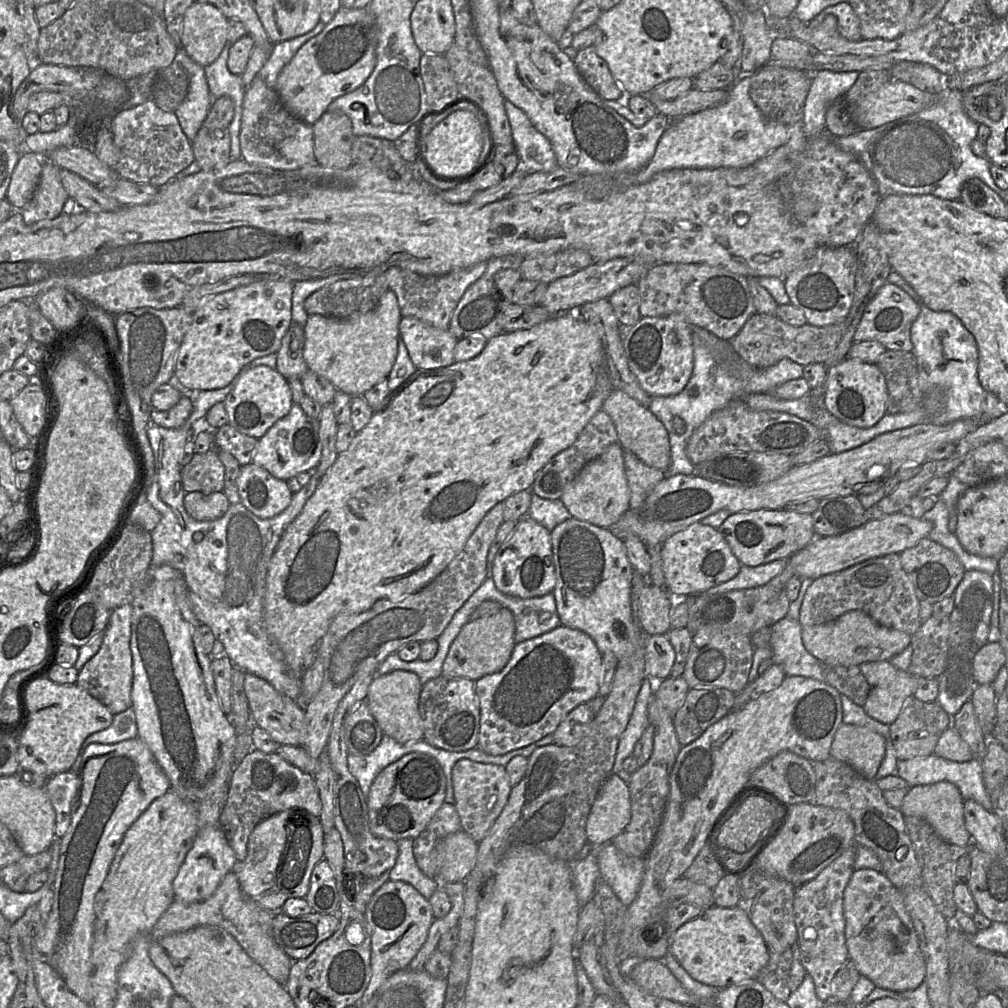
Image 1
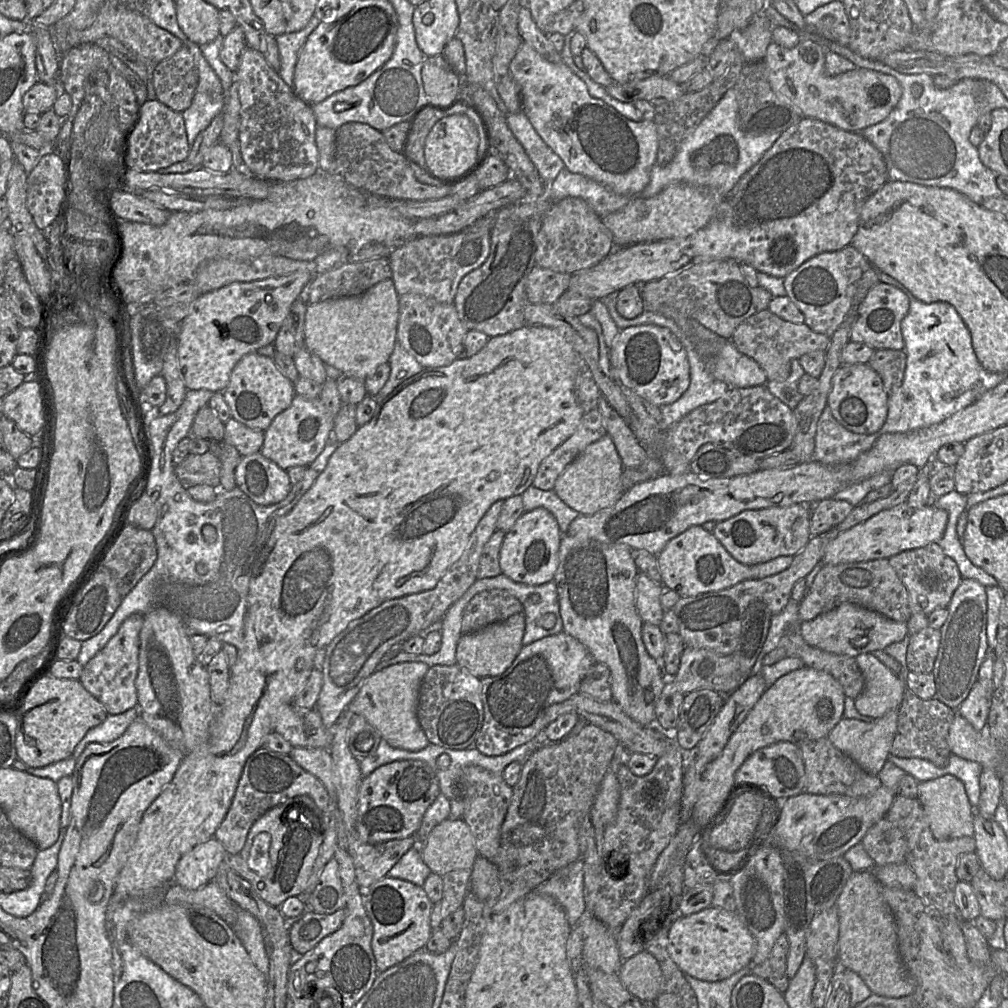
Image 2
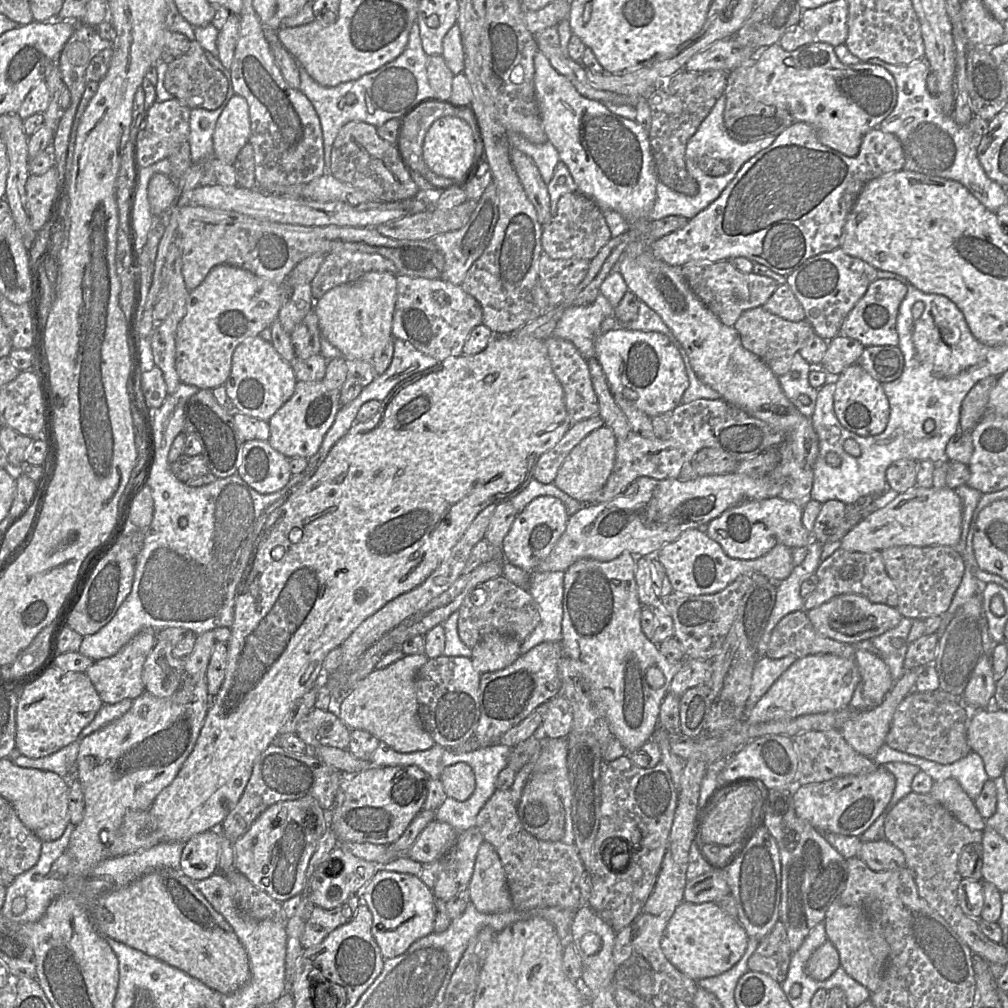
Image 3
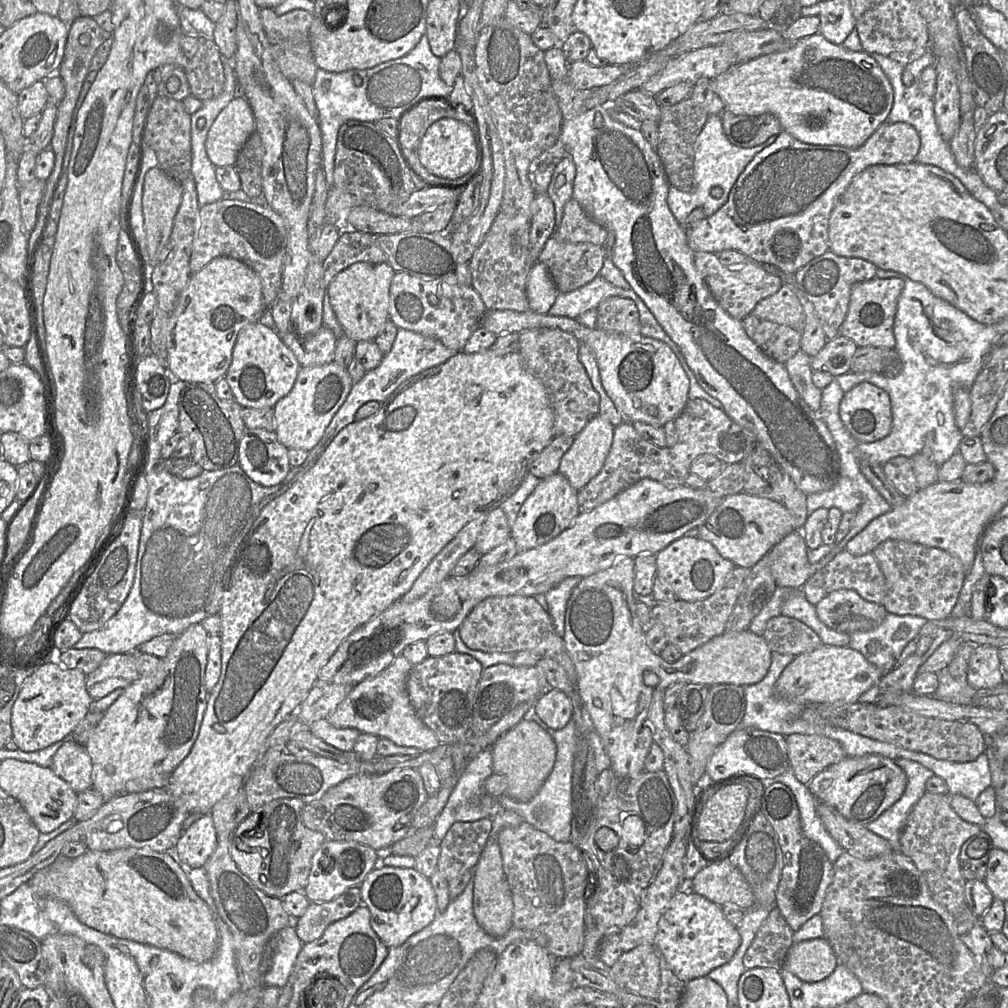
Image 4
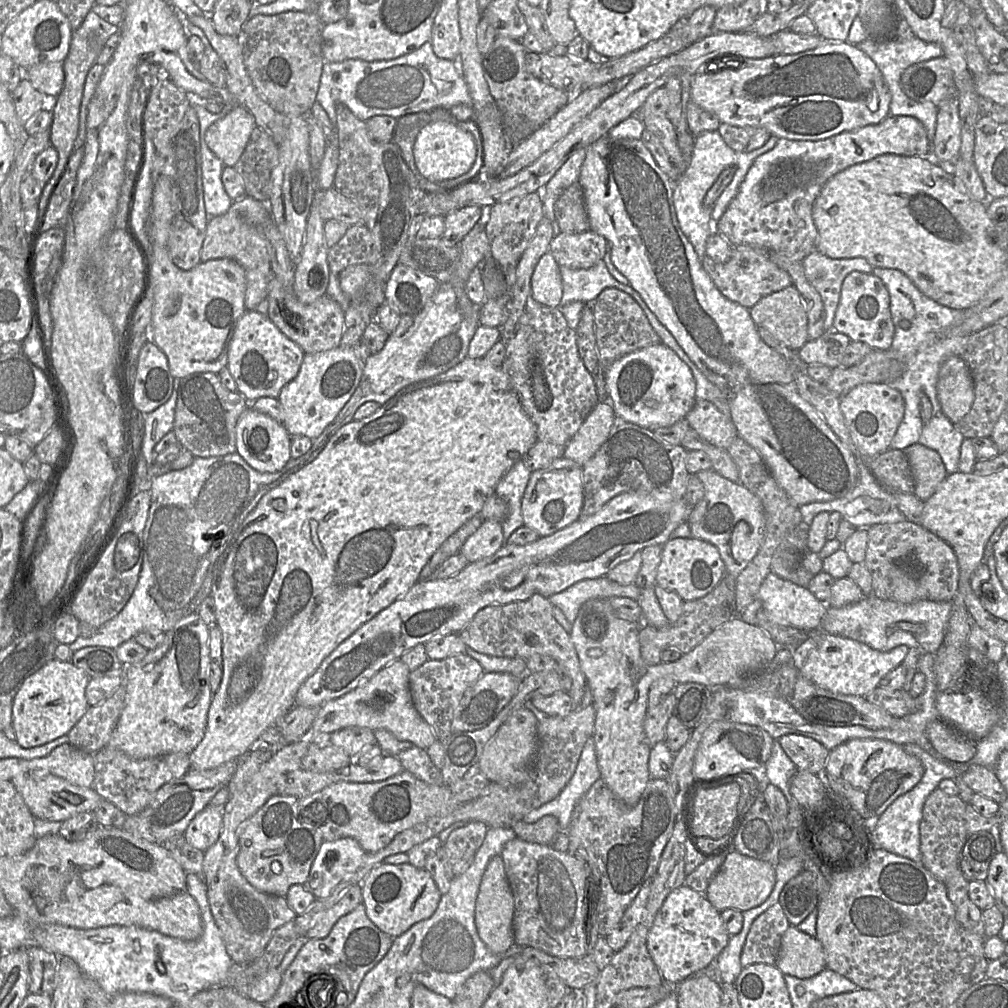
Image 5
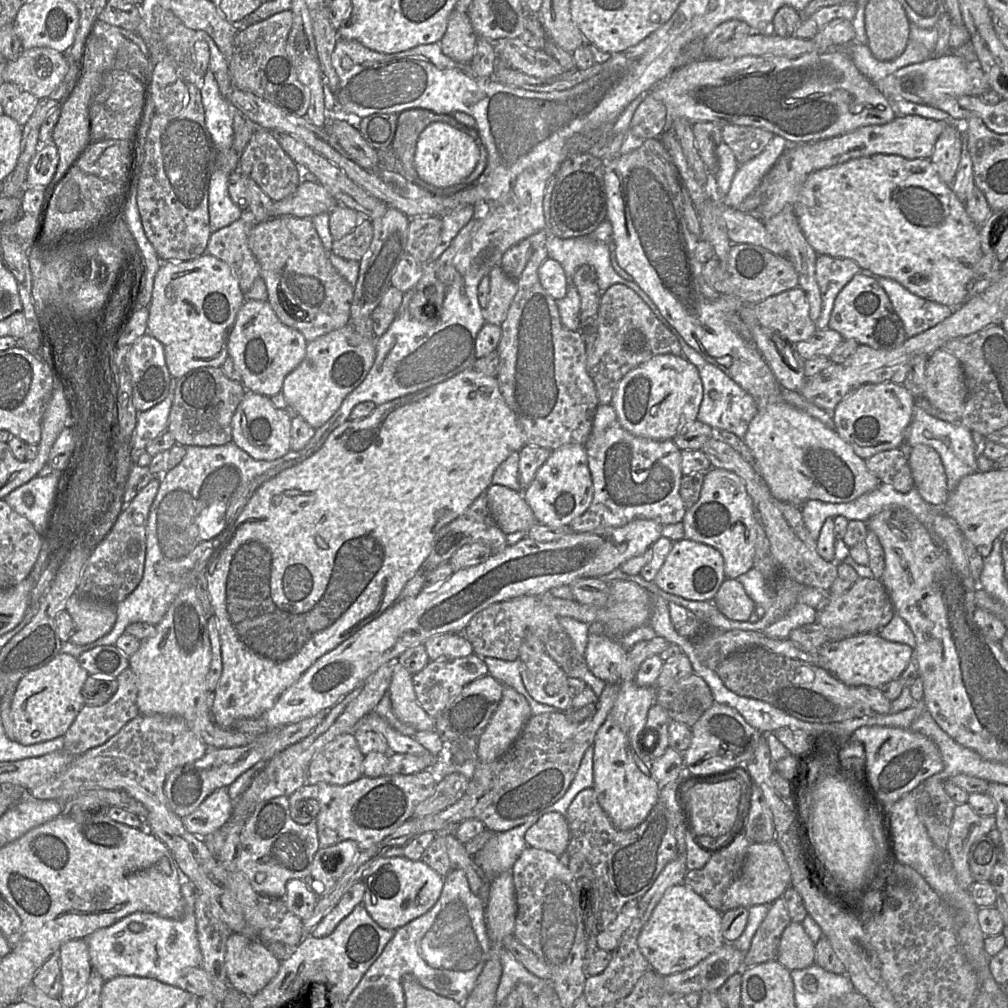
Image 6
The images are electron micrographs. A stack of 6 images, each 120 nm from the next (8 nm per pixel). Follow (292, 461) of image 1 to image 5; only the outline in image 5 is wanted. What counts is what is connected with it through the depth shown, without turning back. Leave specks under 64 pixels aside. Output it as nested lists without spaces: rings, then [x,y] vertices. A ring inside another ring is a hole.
[[[338,346],[328,351],[305,353],[297,376],[281,389],[277,397],[284,411],[282,424],[290,436],[317,438],[351,398],[360,382],[364,364],[353,348]]]

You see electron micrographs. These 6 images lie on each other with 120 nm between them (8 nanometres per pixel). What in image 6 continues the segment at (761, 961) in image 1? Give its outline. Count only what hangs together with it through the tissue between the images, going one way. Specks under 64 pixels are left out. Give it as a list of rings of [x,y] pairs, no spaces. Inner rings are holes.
[[[684,883],[670,887],[654,908],[650,919],[641,930],[637,945],[651,965],[651,968],[661,976],[674,975],[689,970],[702,960],[713,954],[726,942],[722,935],[722,913],[709,904]]]

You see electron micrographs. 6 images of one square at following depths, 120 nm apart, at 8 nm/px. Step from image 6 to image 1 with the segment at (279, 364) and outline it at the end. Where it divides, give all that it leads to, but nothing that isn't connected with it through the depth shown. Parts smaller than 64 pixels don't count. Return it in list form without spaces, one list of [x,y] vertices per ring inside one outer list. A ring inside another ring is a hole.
[[[264,365],[255,366],[241,375],[223,403],[228,424],[256,439],[260,439],[276,421],[286,416],[293,405],[286,378],[276,369]]]

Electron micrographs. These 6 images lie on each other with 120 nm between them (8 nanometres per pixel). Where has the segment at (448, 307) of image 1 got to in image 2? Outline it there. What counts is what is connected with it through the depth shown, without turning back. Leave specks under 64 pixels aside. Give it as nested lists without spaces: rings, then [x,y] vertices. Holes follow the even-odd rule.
[[[488,213],[460,232],[414,237],[394,249],[388,260],[398,296],[415,293],[439,303],[453,304],[463,277],[480,267],[490,253],[493,214],[495,213]]]

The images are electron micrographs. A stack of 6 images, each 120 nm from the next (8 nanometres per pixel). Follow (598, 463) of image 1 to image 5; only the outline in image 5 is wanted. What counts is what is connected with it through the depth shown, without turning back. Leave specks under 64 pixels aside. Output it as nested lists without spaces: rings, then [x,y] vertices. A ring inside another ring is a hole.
[[[600,401],[565,446],[563,457],[580,466],[586,464],[607,440],[616,414],[612,404]]]

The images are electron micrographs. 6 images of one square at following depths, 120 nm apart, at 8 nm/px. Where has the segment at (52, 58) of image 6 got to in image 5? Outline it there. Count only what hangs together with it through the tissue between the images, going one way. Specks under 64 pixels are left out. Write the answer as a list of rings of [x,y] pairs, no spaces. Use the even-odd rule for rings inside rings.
[[[43,62],[24,71],[24,78],[45,97],[57,97],[64,84],[63,62]]]

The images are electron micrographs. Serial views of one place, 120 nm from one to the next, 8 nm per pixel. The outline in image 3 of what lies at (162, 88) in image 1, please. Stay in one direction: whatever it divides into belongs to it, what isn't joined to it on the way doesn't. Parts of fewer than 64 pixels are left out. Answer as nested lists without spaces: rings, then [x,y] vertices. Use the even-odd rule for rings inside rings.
[[[193,40],[185,54],[170,61],[164,77],[165,89],[184,103],[191,110],[202,108],[206,110],[217,109],[227,94],[227,80],[223,73],[212,66],[206,56],[206,50]]]

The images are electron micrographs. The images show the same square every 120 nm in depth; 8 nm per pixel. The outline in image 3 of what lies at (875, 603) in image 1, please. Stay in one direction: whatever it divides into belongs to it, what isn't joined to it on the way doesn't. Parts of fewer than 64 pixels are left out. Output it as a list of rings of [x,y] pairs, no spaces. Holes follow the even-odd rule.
[[[840,548],[820,564],[816,576],[818,584],[804,601],[804,609],[807,611],[843,594],[861,595],[872,603],[884,604],[893,608],[896,608],[899,603],[897,588],[886,571],[881,552],[848,552]]]

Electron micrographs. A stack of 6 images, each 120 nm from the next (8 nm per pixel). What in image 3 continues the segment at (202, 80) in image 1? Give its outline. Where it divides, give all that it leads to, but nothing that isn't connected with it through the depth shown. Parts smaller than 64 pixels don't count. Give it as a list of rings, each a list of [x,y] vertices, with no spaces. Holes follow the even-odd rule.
[[[206,51],[209,63],[218,69],[227,80],[227,94],[222,104],[215,110],[206,110],[195,108],[191,110],[189,117],[189,144],[192,164],[202,165],[204,173],[200,180],[200,186],[210,186],[216,183],[214,171],[212,168],[213,155],[213,132],[216,121],[223,111],[224,107],[235,94],[232,88],[230,72],[220,62],[219,58],[214,57]],[[206,120],[207,128],[202,129],[200,122]]]

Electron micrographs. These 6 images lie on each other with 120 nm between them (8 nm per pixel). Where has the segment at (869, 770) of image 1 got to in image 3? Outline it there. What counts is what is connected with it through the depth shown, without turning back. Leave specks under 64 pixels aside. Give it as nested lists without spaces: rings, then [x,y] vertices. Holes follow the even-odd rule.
[[[924,667],[907,670],[894,682],[883,702],[860,715],[846,721],[839,732],[859,754],[873,759],[878,750],[885,744],[895,710],[900,703],[914,690],[915,682]]]

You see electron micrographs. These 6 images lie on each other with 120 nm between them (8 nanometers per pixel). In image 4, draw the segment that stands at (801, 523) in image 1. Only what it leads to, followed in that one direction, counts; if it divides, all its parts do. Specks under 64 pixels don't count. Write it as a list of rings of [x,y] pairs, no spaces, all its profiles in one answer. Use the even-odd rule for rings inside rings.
[[[744,491],[725,497],[708,519],[699,526],[699,536],[714,545],[723,558],[737,567],[751,568],[774,545],[797,530],[789,511],[779,502]]]

